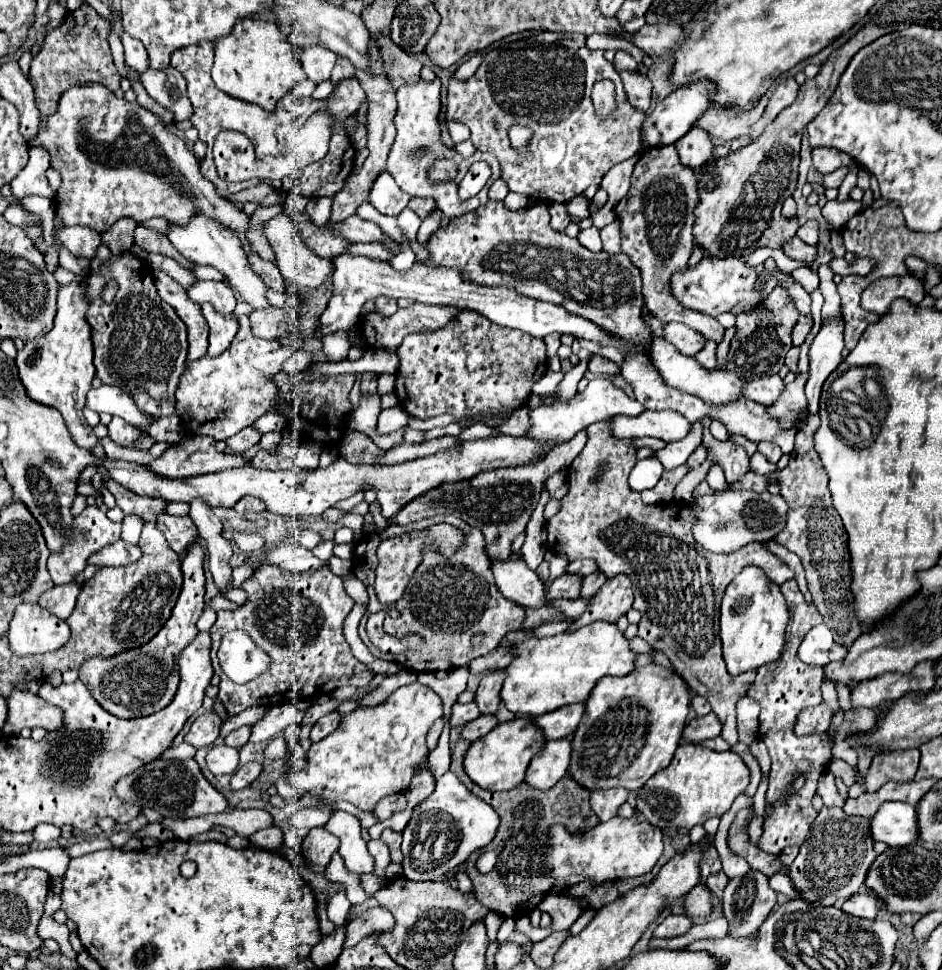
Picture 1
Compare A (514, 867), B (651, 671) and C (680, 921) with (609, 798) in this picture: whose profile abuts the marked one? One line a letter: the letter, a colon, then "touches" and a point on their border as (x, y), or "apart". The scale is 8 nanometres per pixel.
A: touches (592, 808)
B: touches (610, 787)
C: apart

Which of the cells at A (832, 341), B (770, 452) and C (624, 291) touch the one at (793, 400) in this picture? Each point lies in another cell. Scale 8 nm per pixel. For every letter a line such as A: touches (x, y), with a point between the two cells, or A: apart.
A: touches (804, 392)
B: apart
C: touches (774, 415)

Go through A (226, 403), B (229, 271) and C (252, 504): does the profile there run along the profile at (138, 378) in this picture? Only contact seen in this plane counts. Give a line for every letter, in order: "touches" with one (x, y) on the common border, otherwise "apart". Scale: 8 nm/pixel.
A: touches (177, 388)
B: apart
C: apart

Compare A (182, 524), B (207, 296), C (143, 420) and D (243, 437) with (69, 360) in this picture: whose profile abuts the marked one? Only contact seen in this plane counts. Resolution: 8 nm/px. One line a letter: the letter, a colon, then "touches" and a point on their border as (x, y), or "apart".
A: apart
B: apart
C: touches (85, 395)
D: apart

